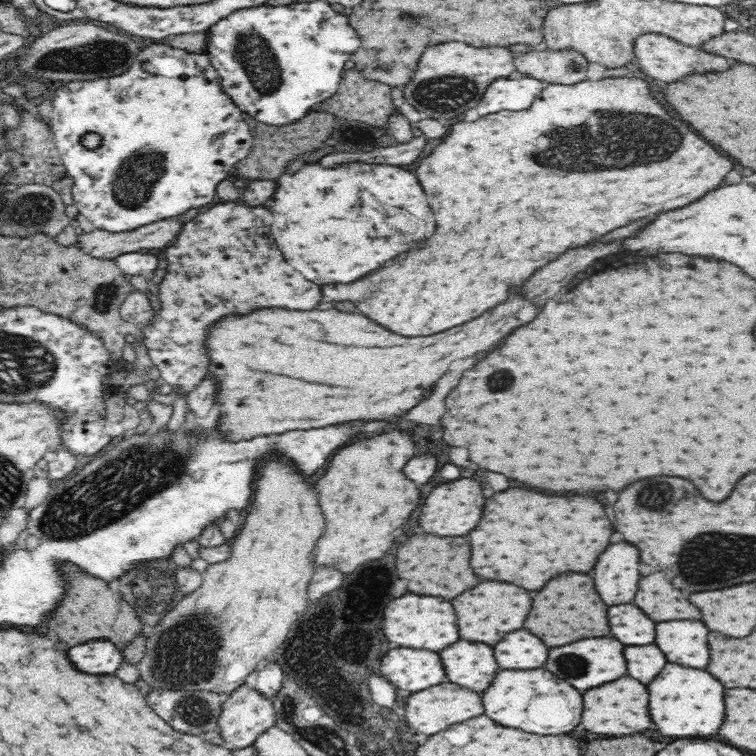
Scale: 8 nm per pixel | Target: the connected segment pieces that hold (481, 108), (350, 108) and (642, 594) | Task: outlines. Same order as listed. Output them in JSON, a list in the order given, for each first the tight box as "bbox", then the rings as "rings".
[{"bbox":[477,74,545,114],"rings":[[[524,74],[520,78],[498,78],[486,89],[477,104],[478,114],[488,114],[501,110],[519,111],[528,108],[536,100],[545,84]]]},{"bbox":[315,68,398,128],"rings":[[[355,68],[343,70],[341,83],[337,93],[327,101],[316,105],[315,110],[330,112],[342,120],[358,120],[368,126],[384,128],[388,126],[388,118],[396,114],[398,109],[392,99],[392,87],[390,85],[365,79]]]},{"bbox":[634,574,698,622],"rings":[[[650,574],[638,582],[638,594],[634,604],[642,608],[654,622],[674,618],[698,618],[698,610],[680,596],[678,590],[666,582],[664,574]]]}]

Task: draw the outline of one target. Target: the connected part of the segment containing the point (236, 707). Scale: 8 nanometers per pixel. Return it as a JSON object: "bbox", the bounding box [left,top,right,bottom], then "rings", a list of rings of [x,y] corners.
{"bbox":[219,684,277,750],"rings":[[[242,684],[231,692],[230,699],[221,709],[219,719],[219,733],[222,740],[233,750],[240,750],[253,746],[255,740],[277,724],[277,713],[273,706],[273,700],[261,694],[258,690],[250,688],[248,684]]]}

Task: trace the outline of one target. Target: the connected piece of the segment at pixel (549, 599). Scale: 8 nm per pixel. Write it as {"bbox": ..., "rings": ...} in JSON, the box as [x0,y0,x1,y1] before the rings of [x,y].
{"bbox":[524,574,608,646],"rings":[[[560,574],[548,582],[542,590],[532,594],[532,610],[524,622],[524,628],[536,634],[546,646],[564,646],[580,638],[598,638],[608,632],[604,602],[594,590],[594,582],[588,574]]]}

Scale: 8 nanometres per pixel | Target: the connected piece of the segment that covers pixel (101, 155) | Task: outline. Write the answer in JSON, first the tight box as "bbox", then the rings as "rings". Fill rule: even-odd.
{"bbox":[50,42,254,233],"rings":[[[165,42],[153,43],[150,46],[146,46],[140,52],[140,58],[136,60],[136,64],[128,70],[128,74],[122,74],[118,78],[112,78],[112,80],[88,80],[88,82],[82,80],[78,82],[66,82],[57,84],[57,88],[52,94],[52,111],[50,113],[50,130],[54,134],[54,142],[58,152],[60,152],[60,158],[64,160],[66,164],[66,174],[72,176],[74,184],[72,184],[72,196],[74,197],[74,205],[78,207],[78,211],[86,219],[90,221],[96,227],[96,229],[104,230],[108,233],[129,233],[134,230],[152,225],[153,223],[163,221],[172,217],[180,216],[184,212],[190,209],[205,209],[209,205],[216,202],[216,185],[226,178],[230,174],[230,170],[234,171],[233,166],[239,160],[242,160],[248,156],[252,151],[254,138],[252,138],[252,132],[248,128],[248,124],[244,122],[244,114],[241,110],[238,110],[234,101],[224,94],[222,85],[220,84],[221,78],[217,70],[212,66],[206,53],[190,53],[184,49],[176,49],[168,46]],[[166,56],[180,56],[180,64],[186,68],[182,76],[166,76],[166,80],[156,80],[158,74],[150,72],[150,70],[144,69],[144,64],[148,62],[148,58],[166,58]],[[86,134],[98,134],[100,142],[97,147],[88,149],[82,138]]]}

